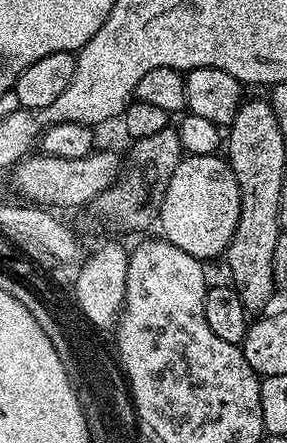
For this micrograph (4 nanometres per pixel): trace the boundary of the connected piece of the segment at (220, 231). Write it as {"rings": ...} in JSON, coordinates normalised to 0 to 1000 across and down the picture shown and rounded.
{"rings":[[[645,350],[610,391],[596,391],[561,465],[557,528],[638,571],[666,571],[666,580],[704,589],[780,578],[833,499],[833,418],[794,366],[763,352]]]}

